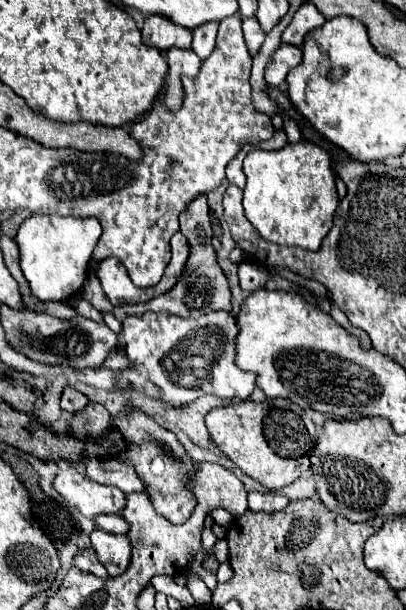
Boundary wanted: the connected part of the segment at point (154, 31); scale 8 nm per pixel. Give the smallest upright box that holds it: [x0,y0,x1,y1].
[141,16,193,52]

